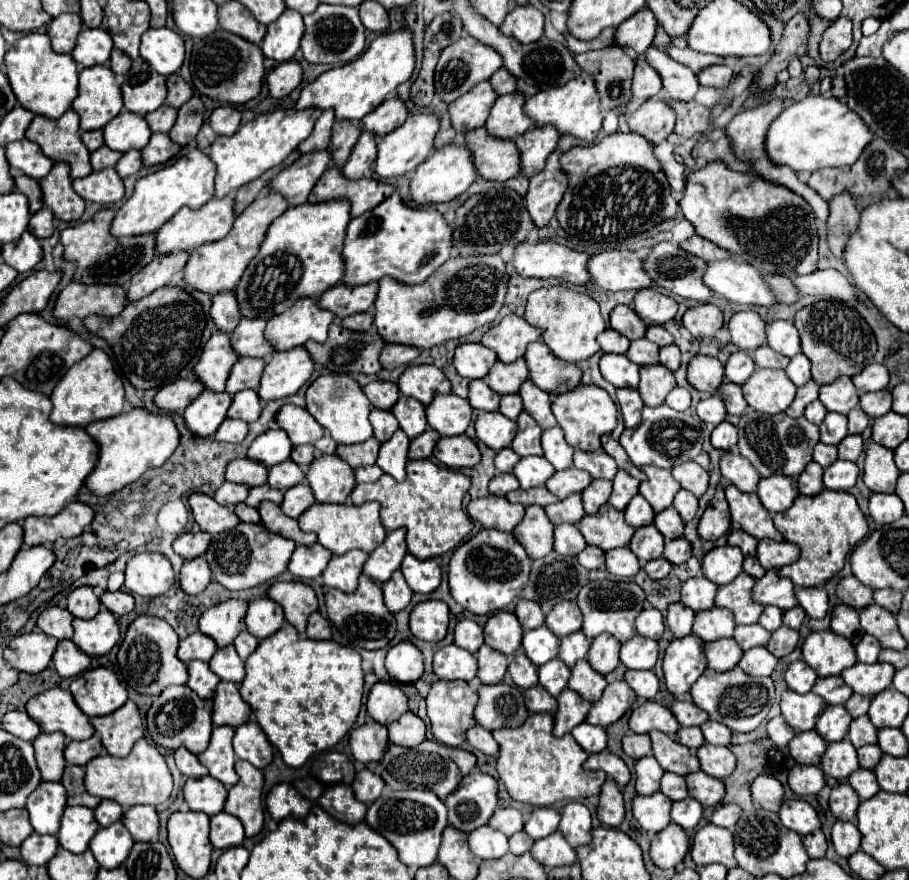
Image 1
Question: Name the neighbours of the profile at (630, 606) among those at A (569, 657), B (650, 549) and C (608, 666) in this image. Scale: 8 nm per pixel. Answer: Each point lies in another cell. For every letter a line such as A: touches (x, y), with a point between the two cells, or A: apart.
A: touches (585, 635)
B: apart
C: touches (608, 634)

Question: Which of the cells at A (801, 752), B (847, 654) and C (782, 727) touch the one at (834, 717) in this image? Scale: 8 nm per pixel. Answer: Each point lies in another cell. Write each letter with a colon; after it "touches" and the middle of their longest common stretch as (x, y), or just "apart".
A: touches (820, 735)
B: apart
C: apart

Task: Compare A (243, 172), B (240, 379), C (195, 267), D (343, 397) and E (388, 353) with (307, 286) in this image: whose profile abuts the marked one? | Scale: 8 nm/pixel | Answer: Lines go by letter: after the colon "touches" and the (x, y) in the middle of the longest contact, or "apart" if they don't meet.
A: apart
B: apart
C: touches (260, 246)
D: apart
E: apart

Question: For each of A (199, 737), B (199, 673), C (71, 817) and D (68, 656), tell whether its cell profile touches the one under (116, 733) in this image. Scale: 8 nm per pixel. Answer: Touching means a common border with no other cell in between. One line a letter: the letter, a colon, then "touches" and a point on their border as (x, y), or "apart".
A: touches (144, 725)
B: apart
C: apart
D: apart

